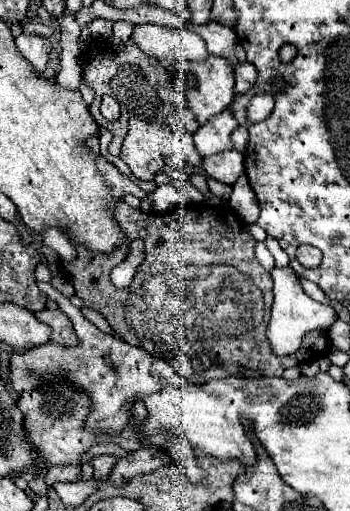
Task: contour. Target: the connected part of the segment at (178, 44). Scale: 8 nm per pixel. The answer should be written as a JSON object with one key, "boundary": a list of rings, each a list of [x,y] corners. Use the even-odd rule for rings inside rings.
{"boundary":[[[139,24],[135,26],[131,38],[137,46],[141,46],[143,52],[155,58],[203,62],[209,56],[205,40],[199,34],[185,28]]]}

